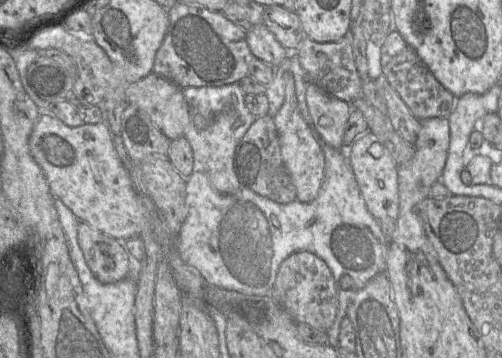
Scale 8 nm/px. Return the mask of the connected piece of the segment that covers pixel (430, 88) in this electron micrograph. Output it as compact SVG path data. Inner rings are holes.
M397 31L390 33L381 45L380 63L382 74L415 117L419 120L449 117L458 98L436 80L425 63Z

